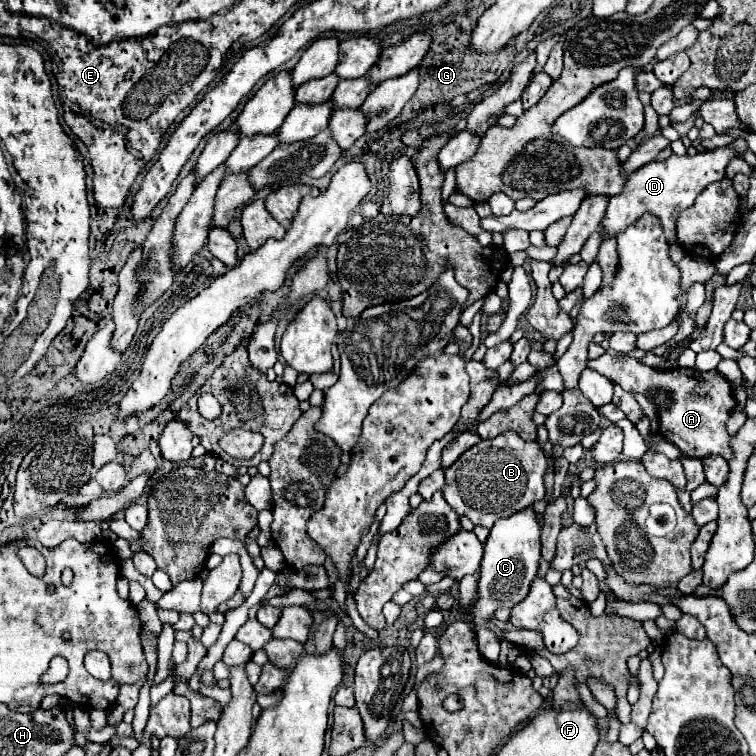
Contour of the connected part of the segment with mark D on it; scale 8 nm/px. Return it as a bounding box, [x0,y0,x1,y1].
[601,138,747,244]

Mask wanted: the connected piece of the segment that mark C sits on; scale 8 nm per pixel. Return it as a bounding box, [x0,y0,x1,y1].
[471,506,541,664]

